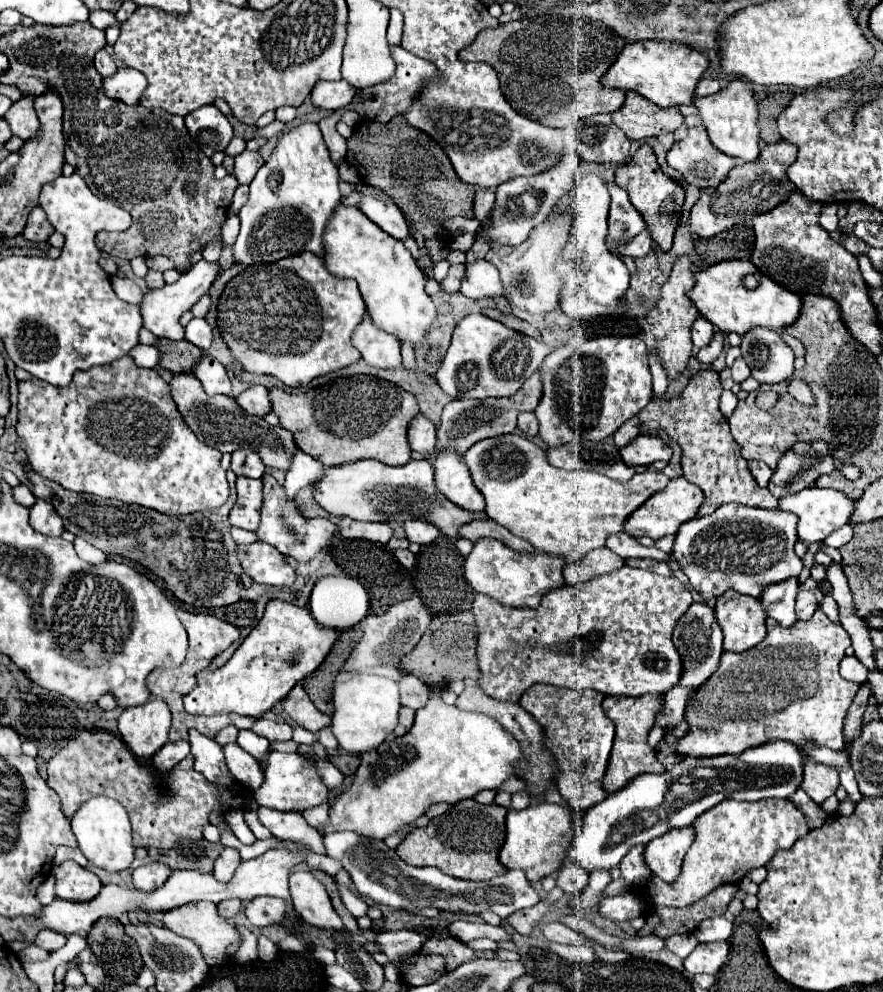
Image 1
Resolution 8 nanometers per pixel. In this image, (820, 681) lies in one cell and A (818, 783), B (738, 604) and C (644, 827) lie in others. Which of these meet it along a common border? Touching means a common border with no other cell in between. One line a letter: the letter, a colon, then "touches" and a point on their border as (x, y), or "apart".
A: apart
B: touches (754, 645)
C: touches (745, 750)

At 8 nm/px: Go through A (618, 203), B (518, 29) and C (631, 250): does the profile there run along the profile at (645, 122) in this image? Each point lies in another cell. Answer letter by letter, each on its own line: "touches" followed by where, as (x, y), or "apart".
A: apart
B: touches (622, 103)
C: apart

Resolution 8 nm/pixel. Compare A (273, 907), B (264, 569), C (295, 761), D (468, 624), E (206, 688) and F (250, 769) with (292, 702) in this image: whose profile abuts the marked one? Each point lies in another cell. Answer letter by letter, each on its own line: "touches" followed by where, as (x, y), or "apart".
A: apart
B: apart
C: apart
D: apart
E: touches (290, 691)
F: apart

